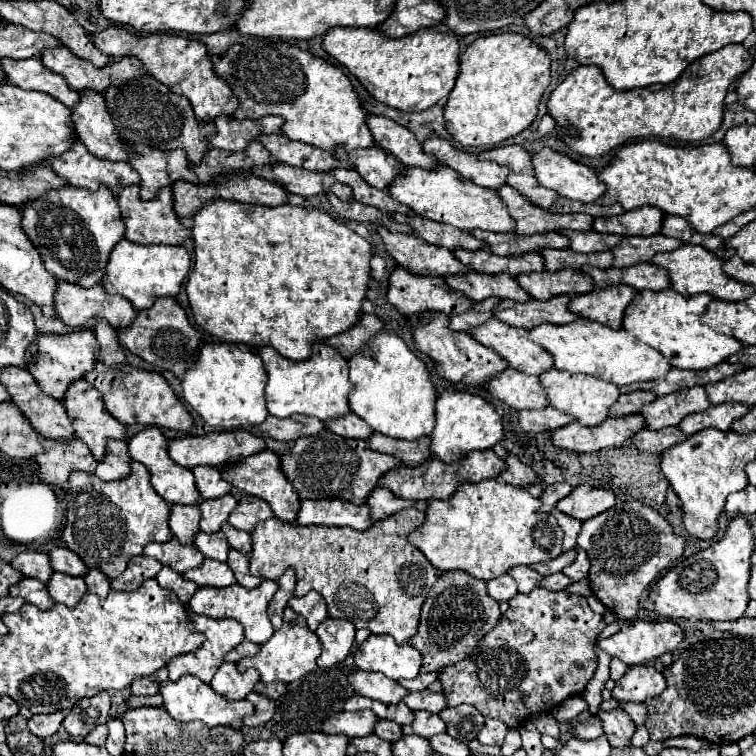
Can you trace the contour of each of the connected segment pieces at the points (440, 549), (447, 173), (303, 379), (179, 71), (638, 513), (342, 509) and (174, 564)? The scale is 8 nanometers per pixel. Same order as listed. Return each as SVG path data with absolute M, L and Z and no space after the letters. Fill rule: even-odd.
M504 481L464 485L454 499L428 503L426 521L420 531L410 533L410 543L444 573L460 569L482 581L492 581L516 565L546 563L562 555L562 527L552 513L546 515L540 507L540 499Z
M418 167L406 169L406 177L402 181L394 181L394 189L390 189L390 195L414 209L418 215L424 215L428 219L452 225L456 229L484 229L484 231L498 231L498 233L514 233L516 223L510 217L506 203L498 197L496 191L480 187L464 177L460 177L458 171L452 171L448 167L438 167L436 171L426 171Z
M316 345L308 361L286 359L270 347L260 347L258 355L262 357L264 367L268 371L266 401L270 415L286 419L290 415L300 413L306 417L316 417L320 421L328 421L350 413L348 393L352 391L352 383L348 379L348 361L338 351L330 349L330 345Z
M108 27L102 33L94 35L92 41L102 53L106 53L112 59L138 57L150 75L154 75L162 85L170 87L176 95L182 95L190 101L194 115L200 123L210 123L220 115L232 117L238 109L238 99L234 97L226 81L222 81L222 77L218 77L218 73L214 71L214 63L202 41L190 41L188 37L170 33L154 33L140 37L130 31L124 31L122 27Z
M630 501L618 503L614 509L584 521L582 533L578 535L578 547L588 553L592 563L588 577L592 593L618 619L632 621L636 619L642 593L672 561L682 557L686 539L676 535L672 525L652 507Z
M302 501L298 525L326 525L326 527L352 527L366 531L374 525L368 505L352 505L350 501Z
M176 537L168 543L150 543L146 545L144 555L158 559L162 565L168 565L176 573L186 573L188 569L194 569L202 565L204 555L194 547L184 547Z

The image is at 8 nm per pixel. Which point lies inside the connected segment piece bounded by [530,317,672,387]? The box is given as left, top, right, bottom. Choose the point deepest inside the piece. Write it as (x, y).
(584, 346)

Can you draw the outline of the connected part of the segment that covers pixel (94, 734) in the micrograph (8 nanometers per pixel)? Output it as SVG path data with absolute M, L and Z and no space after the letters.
M98 725L96 729L92 729L84 741L88 741L90 745L98 745L102 747L106 743L106 737L108 737L108 727L106 725Z

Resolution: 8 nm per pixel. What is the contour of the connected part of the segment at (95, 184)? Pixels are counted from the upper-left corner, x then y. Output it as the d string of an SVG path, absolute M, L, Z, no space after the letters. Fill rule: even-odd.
M76 141L70 153L64 153L62 157L58 157L58 161L50 161L50 165L72 187L96 191L100 187L112 189L140 185L140 177L130 163L104 161L86 155L90 155L88 149L80 141Z

